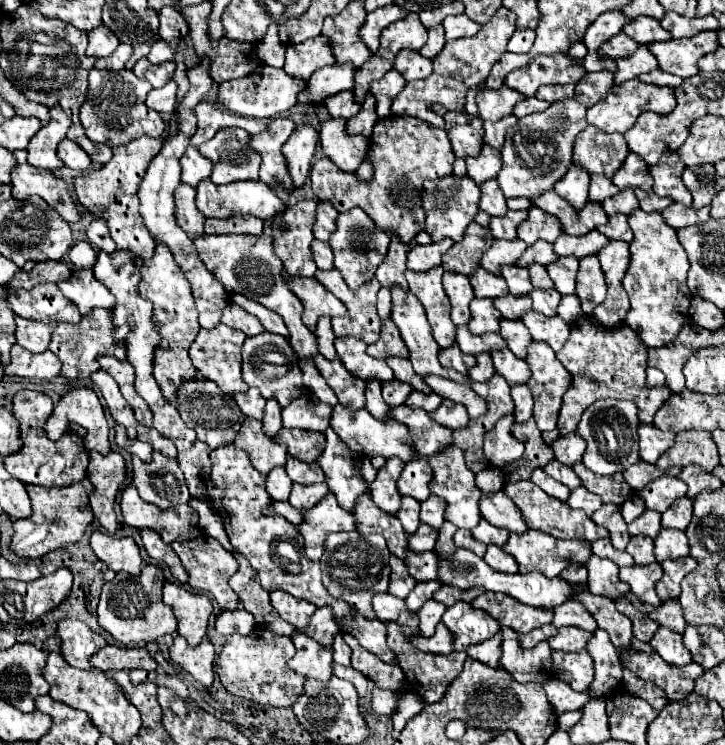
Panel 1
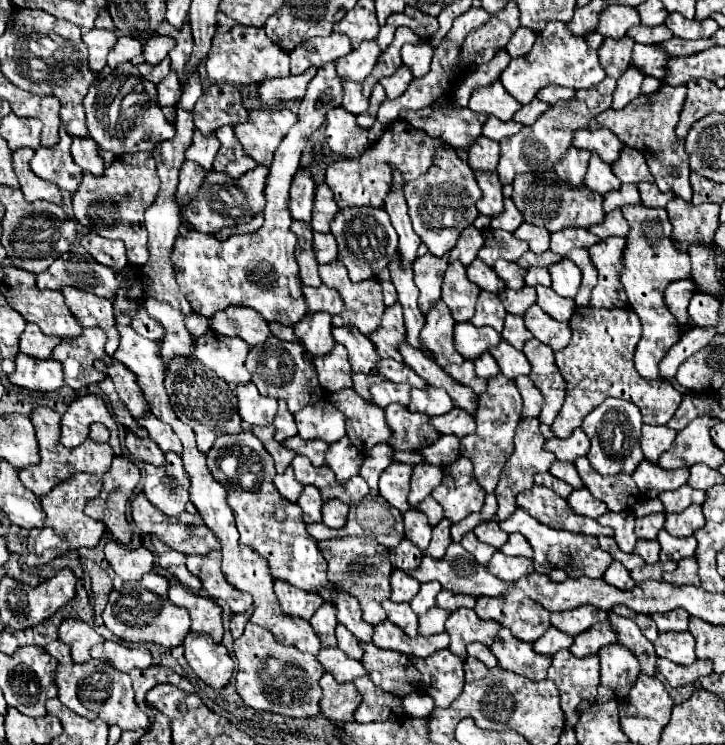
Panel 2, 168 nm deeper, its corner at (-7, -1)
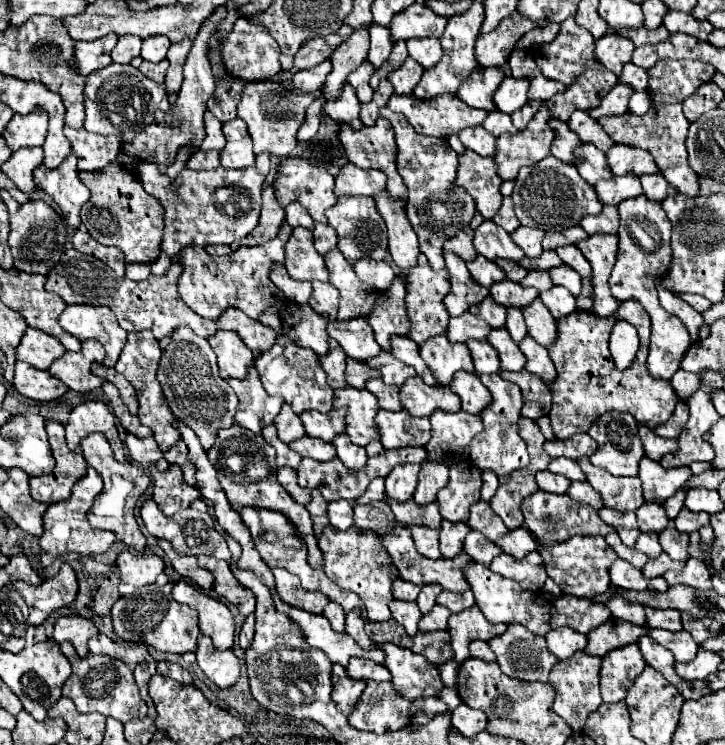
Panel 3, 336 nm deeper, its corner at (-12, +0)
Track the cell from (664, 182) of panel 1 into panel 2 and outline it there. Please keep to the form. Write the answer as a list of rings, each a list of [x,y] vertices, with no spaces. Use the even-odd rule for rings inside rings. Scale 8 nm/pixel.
[[[663,85],[659,91],[643,97],[639,95],[635,101],[627,103],[627,107],[615,111],[607,109],[597,115],[597,123],[611,129],[627,147],[635,147],[641,151],[647,159],[649,171],[655,177],[655,185],[659,191],[667,193],[671,191],[673,195],[691,201],[691,185],[689,185],[689,157],[685,155],[683,141],[675,139],[675,127],[677,119],[685,101],[687,89],[685,87],[671,87]]]

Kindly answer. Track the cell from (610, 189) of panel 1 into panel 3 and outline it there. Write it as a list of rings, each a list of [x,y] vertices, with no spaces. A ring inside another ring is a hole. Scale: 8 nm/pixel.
[[[584,144],[580,148],[580,154],[584,154],[584,162],[580,162],[578,172],[580,176],[590,184],[594,186],[598,180],[608,180],[612,178],[612,170],[608,166],[608,160],[606,160],[606,154],[602,150],[596,150],[596,146],[592,144]]]

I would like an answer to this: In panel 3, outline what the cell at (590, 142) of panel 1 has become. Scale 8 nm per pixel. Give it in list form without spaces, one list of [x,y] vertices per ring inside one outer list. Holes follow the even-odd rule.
[[[576,110],[572,116],[570,116],[570,122],[568,122],[570,130],[578,134],[578,138],[582,142],[590,142],[594,144],[596,148],[600,148],[602,152],[608,152],[614,142],[612,138],[604,132],[604,128],[600,126],[600,122],[596,118],[592,118],[588,112],[580,112]]]

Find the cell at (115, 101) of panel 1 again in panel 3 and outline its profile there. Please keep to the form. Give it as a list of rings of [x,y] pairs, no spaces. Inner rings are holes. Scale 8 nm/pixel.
[[[110,64],[102,70],[88,74],[84,96],[86,96],[84,128],[104,136],[116,134],[120,136],[122,144],[132,142],[132,138],[154,120],[156,110],[162,110],[162,112],[170,110],[164,84],[152,82],[132,64]]]

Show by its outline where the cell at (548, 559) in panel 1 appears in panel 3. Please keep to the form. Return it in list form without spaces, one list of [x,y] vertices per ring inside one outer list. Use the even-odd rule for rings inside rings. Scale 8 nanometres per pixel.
[[[510,530],[510,534],[506,534],[504,538],[498,538],[496,544],[510,556],[514,558],[522,558],[524,554],[536,550],[536,540],[528,530]]]

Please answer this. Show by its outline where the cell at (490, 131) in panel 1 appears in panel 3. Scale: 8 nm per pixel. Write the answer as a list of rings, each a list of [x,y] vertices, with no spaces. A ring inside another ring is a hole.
[[[492,110],[492,112],[488,114],[488,118],[484,120],[482,126],[484,126],[490,134],[494,134],[494,136],[500,136],[500,134],[504,134],[504,132],[510,132],[510,134],[516,134],[516,132],[518,132],[518,128],[512,124],[510,114],[504,114],[504,112],[500,112],[500,110]]]

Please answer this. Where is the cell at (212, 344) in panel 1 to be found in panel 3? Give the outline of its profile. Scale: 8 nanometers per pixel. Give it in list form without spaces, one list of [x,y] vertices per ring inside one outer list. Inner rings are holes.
[[[218,330],[212,338],[208,338],[212,350],[218,356],[218,368],[224,378],[246,378],[250,366],[254,364],[254,354],[240,342],[240,336],[234,332]]]

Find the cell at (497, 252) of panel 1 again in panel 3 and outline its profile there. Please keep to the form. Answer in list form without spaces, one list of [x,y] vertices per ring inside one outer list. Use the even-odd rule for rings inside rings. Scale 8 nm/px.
[[[484,220],[482,226],[476,228],[474,248],[476,248],[478,254],[486,256],[488,260],[510,258],[514,262],[520,262],[524,258],[524,252],[510,238],[510,234],[504,228],[496,226],[492,220]]]

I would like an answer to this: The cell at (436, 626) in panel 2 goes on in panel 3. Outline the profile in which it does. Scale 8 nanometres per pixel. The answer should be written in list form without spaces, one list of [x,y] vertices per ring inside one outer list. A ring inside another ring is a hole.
[[[436,604],[428,614],[424,614],[422,618],[420,618],[420,622],[418,622],[418,628],[422,630],[422,632],[434,632],[434,630],[446,630],[448,628],[448,616],[450,616],[452,612],[448,610],[448,608],[444,608],[444,606],[440,606],[440,604]]]

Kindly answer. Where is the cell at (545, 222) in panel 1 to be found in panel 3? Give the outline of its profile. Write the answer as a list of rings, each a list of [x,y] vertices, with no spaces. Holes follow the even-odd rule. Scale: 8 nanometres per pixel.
[[[520,226],[516,232],[512,232],[512,240],[516,240],[516,244],[524,250],[524,254],[528,258],[538,256],[544,250],[542,238],[544,238],[544,230],[536,230],[536,228]]]

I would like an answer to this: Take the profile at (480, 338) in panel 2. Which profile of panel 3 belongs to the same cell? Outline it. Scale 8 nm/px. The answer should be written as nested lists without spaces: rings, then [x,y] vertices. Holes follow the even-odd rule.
[[[462,314],[458,318],[450,318],[450,324],[448,324],[448,340],[450,342],[468,342],[468,340],[486,340],[486,336],[490,334],[490,326],[476,318],[474,314]]]

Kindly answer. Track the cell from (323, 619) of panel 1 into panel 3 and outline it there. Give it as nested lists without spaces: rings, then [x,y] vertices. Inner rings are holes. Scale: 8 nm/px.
[[[328,602],[328,606],[324,608],[322,616],[328,618],[330,626],[332,626],[336,632],[344,632],[344,612],[342,612],[342,608],[340,608],[336,602]]]

